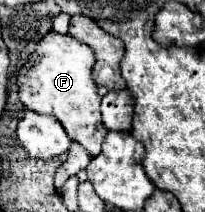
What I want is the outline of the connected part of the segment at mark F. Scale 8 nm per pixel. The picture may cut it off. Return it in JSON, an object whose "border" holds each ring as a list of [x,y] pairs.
{"border":[[[48,34],[38,42],[36,52],[30,56],[28,66],[24,66],[18,74],[18,96],[24,108],[36,114],[50,114],[58,118],[64,126],[66,134],[86,148],[86,152],[96,158],[102,152],[102,140],[108,130],[102,126],[100,118],[100,96],[96,92],[96,84],[92,78],[94,68],[94,52],[90,46],[78,42],[76,38],[62,34]]]}

